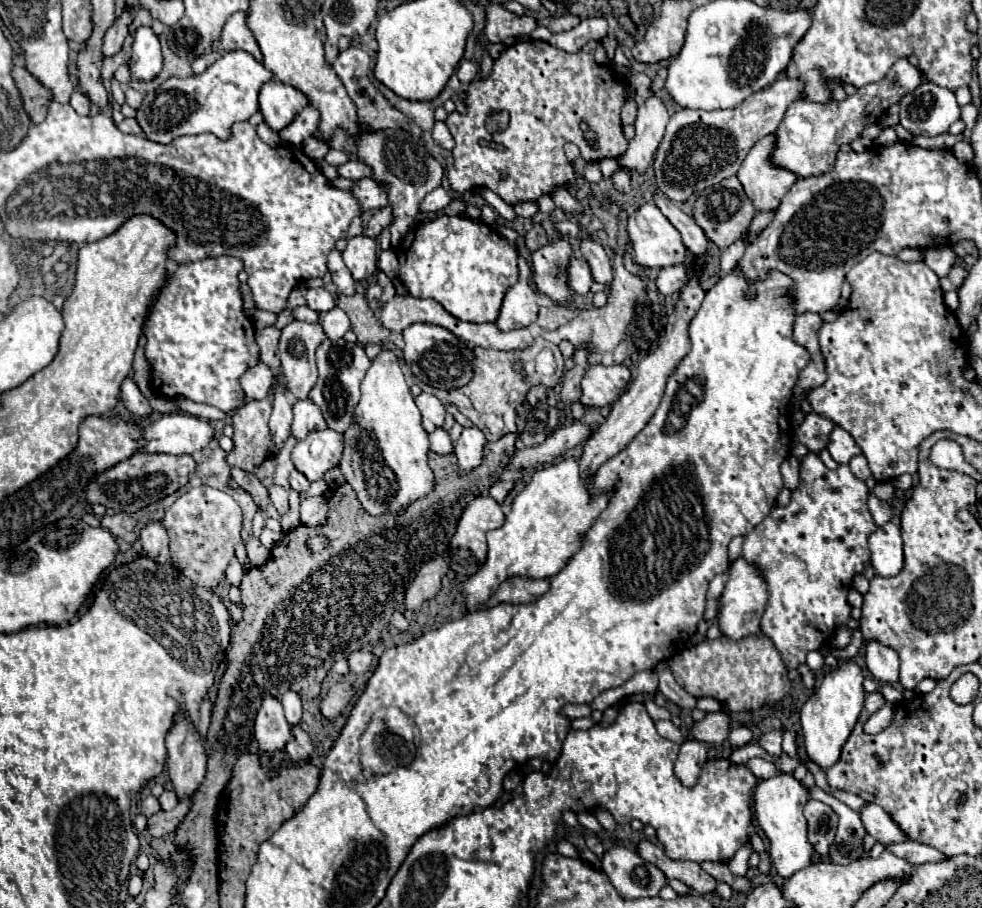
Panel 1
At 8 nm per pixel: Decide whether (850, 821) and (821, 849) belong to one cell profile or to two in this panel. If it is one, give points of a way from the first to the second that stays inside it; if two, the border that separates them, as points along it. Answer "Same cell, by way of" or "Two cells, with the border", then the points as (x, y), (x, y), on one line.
Two cells, with the border (811, 797), (831, 806), (835, 815), (838, 815), (839, 818), (835, 842), (829, 845), (827, 858)

